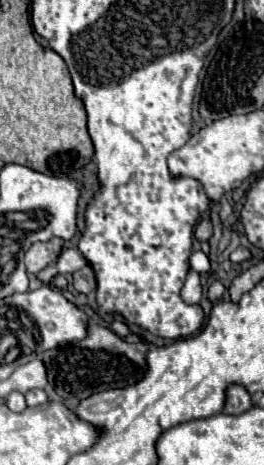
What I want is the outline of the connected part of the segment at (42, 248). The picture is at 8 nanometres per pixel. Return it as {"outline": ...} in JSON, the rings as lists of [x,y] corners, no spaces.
{"outline":[[[53,238],[49,242],[37,242],[37,244],[33,244],[29,248],[29,252],[25,254],[27,272],[37,274],[39,270],[43,270],[51,262],[55,262],[57,256],[59,256],[59,252],[63,250],[63,246],[65,246],[63,238]]]}

